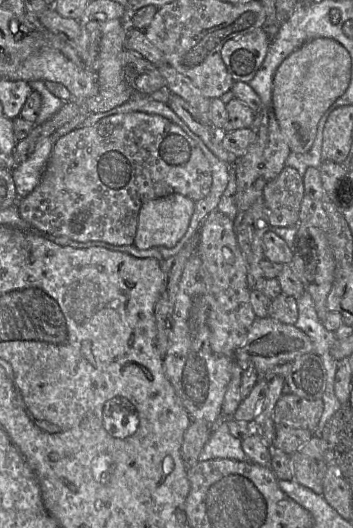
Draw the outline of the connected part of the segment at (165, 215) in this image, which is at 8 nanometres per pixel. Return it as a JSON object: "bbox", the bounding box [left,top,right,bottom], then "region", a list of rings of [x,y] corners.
{"bbox":[132,196,189,250],"region":[[[174,196],[145,202],[138,213],[132,246],[137,250],[167,250],[185,234],[189,208]]]}

